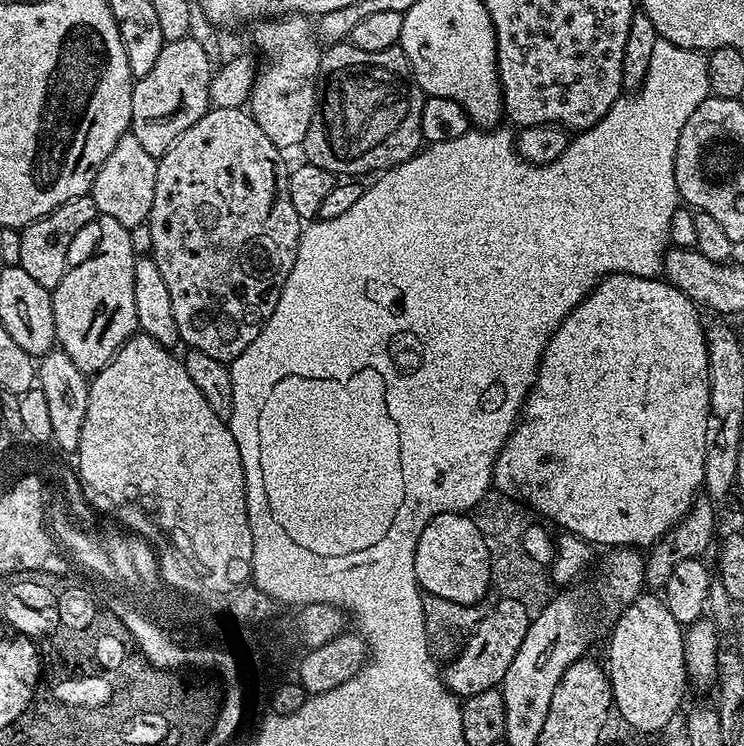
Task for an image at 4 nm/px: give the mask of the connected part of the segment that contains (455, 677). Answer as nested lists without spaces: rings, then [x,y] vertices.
[[[500,598],[496,602],[492,612],[485,611],[481,615],[472,633],[461,644],[459,652],[443,665],[444,684],[457,698],[467,698],[474,694],[482,694],[482,690],[500,688],[506,678],[506,670],[510,670],[510,662],[514,662],[514,654],[518,654],[518,650],[522,647],[526,630],[532,625],[532,616],[523,601]]]

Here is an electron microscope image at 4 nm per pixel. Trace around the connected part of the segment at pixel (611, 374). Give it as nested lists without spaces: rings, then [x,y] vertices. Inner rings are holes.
[[[619,272],[600,281],[600,283],[592,289],[591,294],[556,327],[555,334],[549,338],[544,356],[540,360],[540,370],[536,373],[536,382],[532,385],[532,391],[529,392],[528,397],[524,400],[524,409],[520,412],[520,419],[516,422],[516,429],[512,431],[510,438],[504,443],[502,450],[498,454],[498,458],[494,462],[492,488],[495,489],[495,491],[500,491],[499,495],[501,497],[511,498],[524,506],[529,504],[538,515],[545,516],[545,518],[540,518],[543,518],[545,521],[553,520],[558,526],[557,529],[572,532],[576,536],[581,536],[583,540],[588,541],[588,543],[593,546],[605,544],[603,547],[608,550],[614,548],[635,548],[637,550],[644,550],[655,544],[657,540],[663,538],[665,534],[691,510],[693,504],[695,504],[698,499],[698,493],[696,493],[696,491],[701,491],[704,482],[704,453],[710,443],[710,427],[708,428],[708,422],[710,423],[711,413],[711,382],[710,370],[708,369],[707,338],[705,336],[706,324],[705,321],[700,321],[700,315],[702,315],[701,309],[692,303],[689,296],[682,294],[682,290],[678,290],[673,284],[668,283],[667,279],[653,278],[651,276],[631,276],[630,274],[622,274]]]

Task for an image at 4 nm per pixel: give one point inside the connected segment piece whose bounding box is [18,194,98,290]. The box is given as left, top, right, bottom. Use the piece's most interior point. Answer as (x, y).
(46, 243)

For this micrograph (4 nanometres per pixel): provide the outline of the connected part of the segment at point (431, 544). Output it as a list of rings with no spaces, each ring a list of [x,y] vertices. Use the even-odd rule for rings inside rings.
[[[459,512],[438,514],[426,530],[422,530],[422,538],[418,538],[414,554],[417,584],[429,596],[469,606],[479,605],[479,600],[493,587],[491,556],[484,539],[471,515]]]

